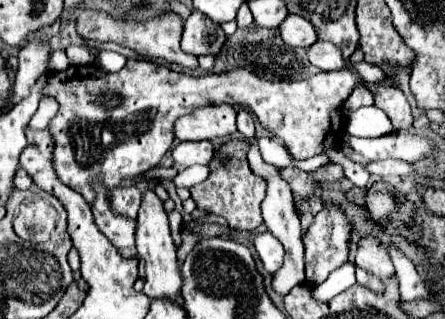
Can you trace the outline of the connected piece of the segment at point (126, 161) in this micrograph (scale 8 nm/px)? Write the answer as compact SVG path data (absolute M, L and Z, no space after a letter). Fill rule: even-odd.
M127 60L123 70L115 74L103 72L95 64L69 66L63 72L49 74L49 82L43 90L45 96L53 96L59 102L59 112L49 124L55 138L53 162L59 160L57 176L91 204L95 200L95 178L99 178L109 192L115 190L123 178L137 178L145 170L155 168L173 144L173 126L177 118L197 108L223 102L233 106L241 104L251 110L263 128L283 142L293 158L305 160L333 146L335 134L337 148L345 142L341 106L357 80L361 80L359 74L349 68L321 72L311 80L283 84L267 82L241 68L193 78L189 74L171 72L151 60ZM107 94L117 96L119 104L107 106Z

